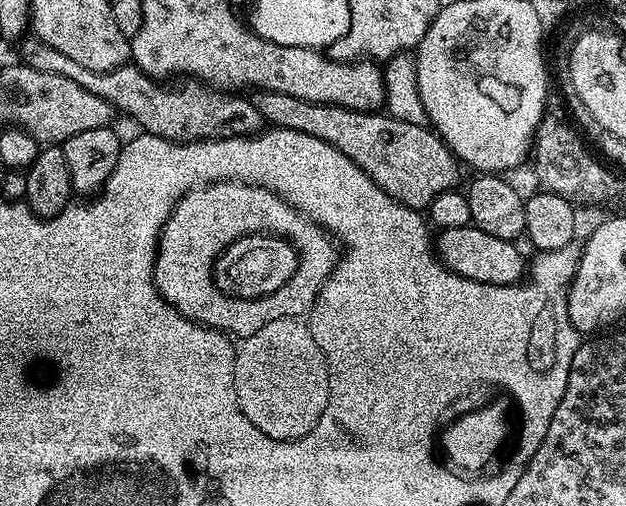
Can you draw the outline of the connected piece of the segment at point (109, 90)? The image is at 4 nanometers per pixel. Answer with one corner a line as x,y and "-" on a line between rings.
36,36
26,37
20,46
20,61
24,65
75,80
79,88
87,88
87,92
107,100
114,111
121,113
122,110
127,117
134,118
146,134
172,142
203,142
215,138
248,138
262,129
259,112
248,97
214,90
200,80
181,80
178,86
165,86
169,84
159,84
158,79
147,76
132,64
107,72
95,72
91,68
83,68
83,64
75,64
71,56
63,56
63,52
51,48

